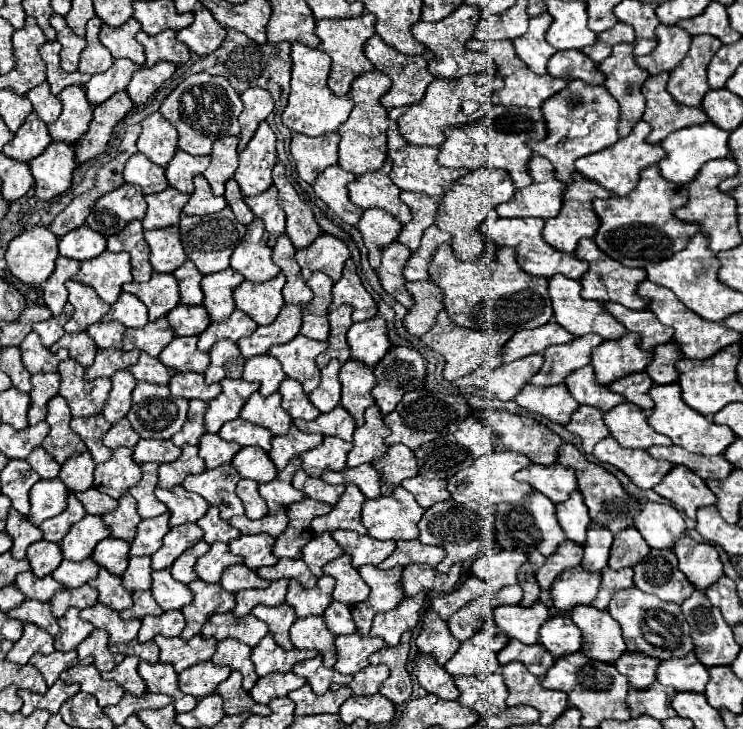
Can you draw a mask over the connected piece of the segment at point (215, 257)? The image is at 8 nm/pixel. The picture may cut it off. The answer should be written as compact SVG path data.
M225 207L219 213L203 215L203 217L181 215L179 229L181 229L181 243L183 243L183 249L185 249L185 255L197 265L197 269L203 275L227 269L233 249L239 245L241 237L245 237L245 227L241 227L235 221L235 215L233 215L233 211L229 207Z

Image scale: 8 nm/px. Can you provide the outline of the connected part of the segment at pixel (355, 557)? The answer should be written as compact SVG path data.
M333 531L333 539L351 557L351 565L357 569L361 565L379 565L395 551L395 541L381 541L369 535L357 535L353 531Z

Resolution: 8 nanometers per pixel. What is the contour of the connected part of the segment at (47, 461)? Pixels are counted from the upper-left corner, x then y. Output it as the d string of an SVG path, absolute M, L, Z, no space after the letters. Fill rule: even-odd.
M37 447L29 457L29 465L41 475L41 479L55 479L59 475L59 465L45 453L43 447Z

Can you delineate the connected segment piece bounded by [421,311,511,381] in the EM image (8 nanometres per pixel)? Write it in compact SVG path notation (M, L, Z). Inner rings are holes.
M441 311L437 315L435 325L429 329L429 333L421 335L421 343L425 343L429 349L433 349L439 355L443 355L443 359L445 359L443 377L447 381L453 381L457 377L463 377L463 375L471 373L481 363L489 363L489 367L499 367L501 361L499 361L497 353L507 343L509 337L511 337L511 333L501 333L501 331L473 331L473 329L459 327L459 325L455 325L455 323L449 321L449 317L447 317L445 311Z

